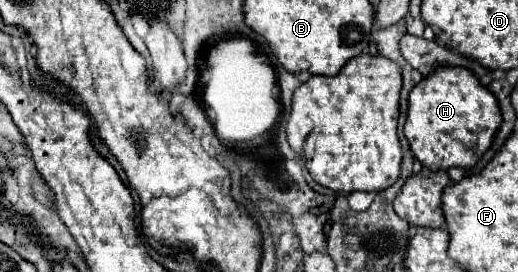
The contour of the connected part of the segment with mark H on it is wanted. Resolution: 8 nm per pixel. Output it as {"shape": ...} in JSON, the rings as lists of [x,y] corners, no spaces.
{"shape":[[[434,69],[414,85],[408,97],[408,117],[404,133],[412,153],[418,161],[436,171],[450,167],[474,167],[482,153],[490,147],[502,117],[496,97],[478,81],[478,77],[464,69]]]}

